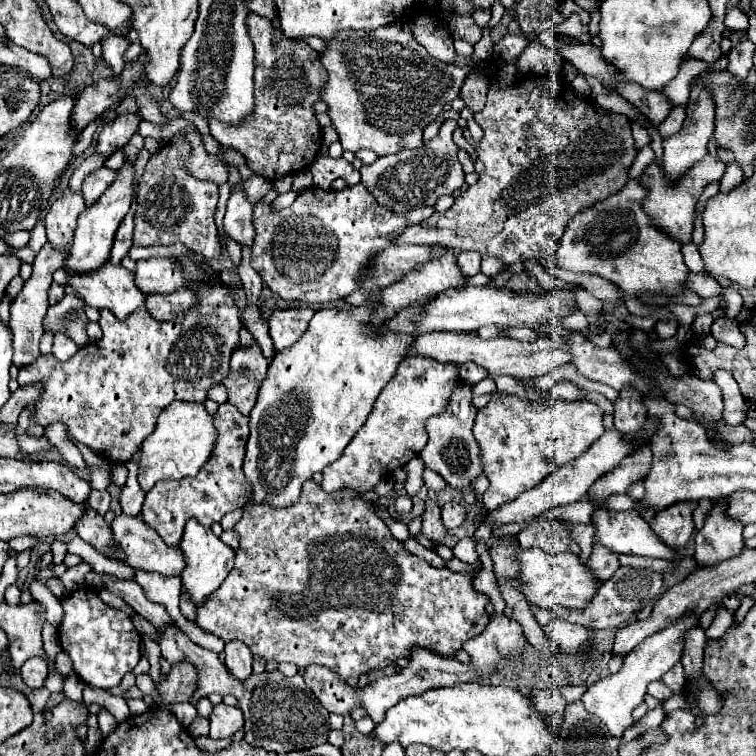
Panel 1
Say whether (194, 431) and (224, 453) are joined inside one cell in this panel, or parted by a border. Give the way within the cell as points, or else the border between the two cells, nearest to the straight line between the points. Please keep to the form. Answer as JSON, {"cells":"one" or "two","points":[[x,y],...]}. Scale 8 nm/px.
{"cells":"two","points":[[146,494],[158,482],[179,480],[197,475],[201,467],[207,463],[209,457],[213,454],[217,444],[218,431],[214,422],[215,414]]}

